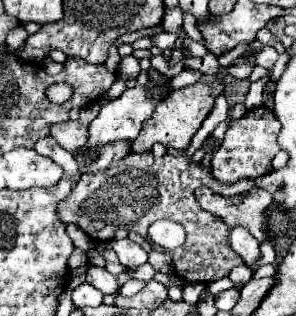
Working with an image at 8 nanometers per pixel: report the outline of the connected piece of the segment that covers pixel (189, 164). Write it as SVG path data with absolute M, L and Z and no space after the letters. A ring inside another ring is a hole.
M131 152L123 160L111 164L107 170L81 174L71 194L59 202L57 214L61 222L79 226L91 240L109 242L115 238L115 230L125 228L141 236L147 234L149 224L161 218L175 220L185 226L187 240L181 248L171 250L175 274L187 282L217 280L229 276L229 272L243 264L239 254L229 244L231 228L217 216L199 208L191 190L209 186L219 192L219 182L207 172L203 162L193 162L189 156L161 156L155 158L151 152Z

